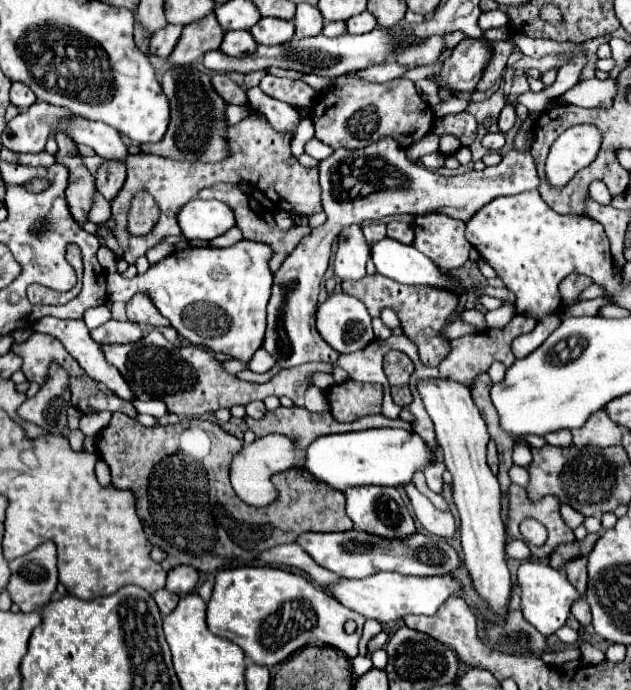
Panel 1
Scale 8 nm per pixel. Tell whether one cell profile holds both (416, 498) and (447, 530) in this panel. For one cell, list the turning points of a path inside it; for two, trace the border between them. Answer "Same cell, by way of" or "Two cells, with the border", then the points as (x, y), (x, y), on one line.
Same cell, by way of (430, 518)

